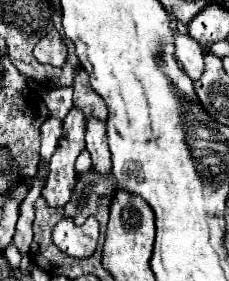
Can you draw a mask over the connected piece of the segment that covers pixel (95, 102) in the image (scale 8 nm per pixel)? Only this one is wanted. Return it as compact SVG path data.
M80 67L80 71L76 71L76 77L74 77L74 105L86 117L94 117L100 121L108 119L106 103L104 103L104 99L100 99L100 95L96 95L96 91L92 91L88 73L82 67Z

